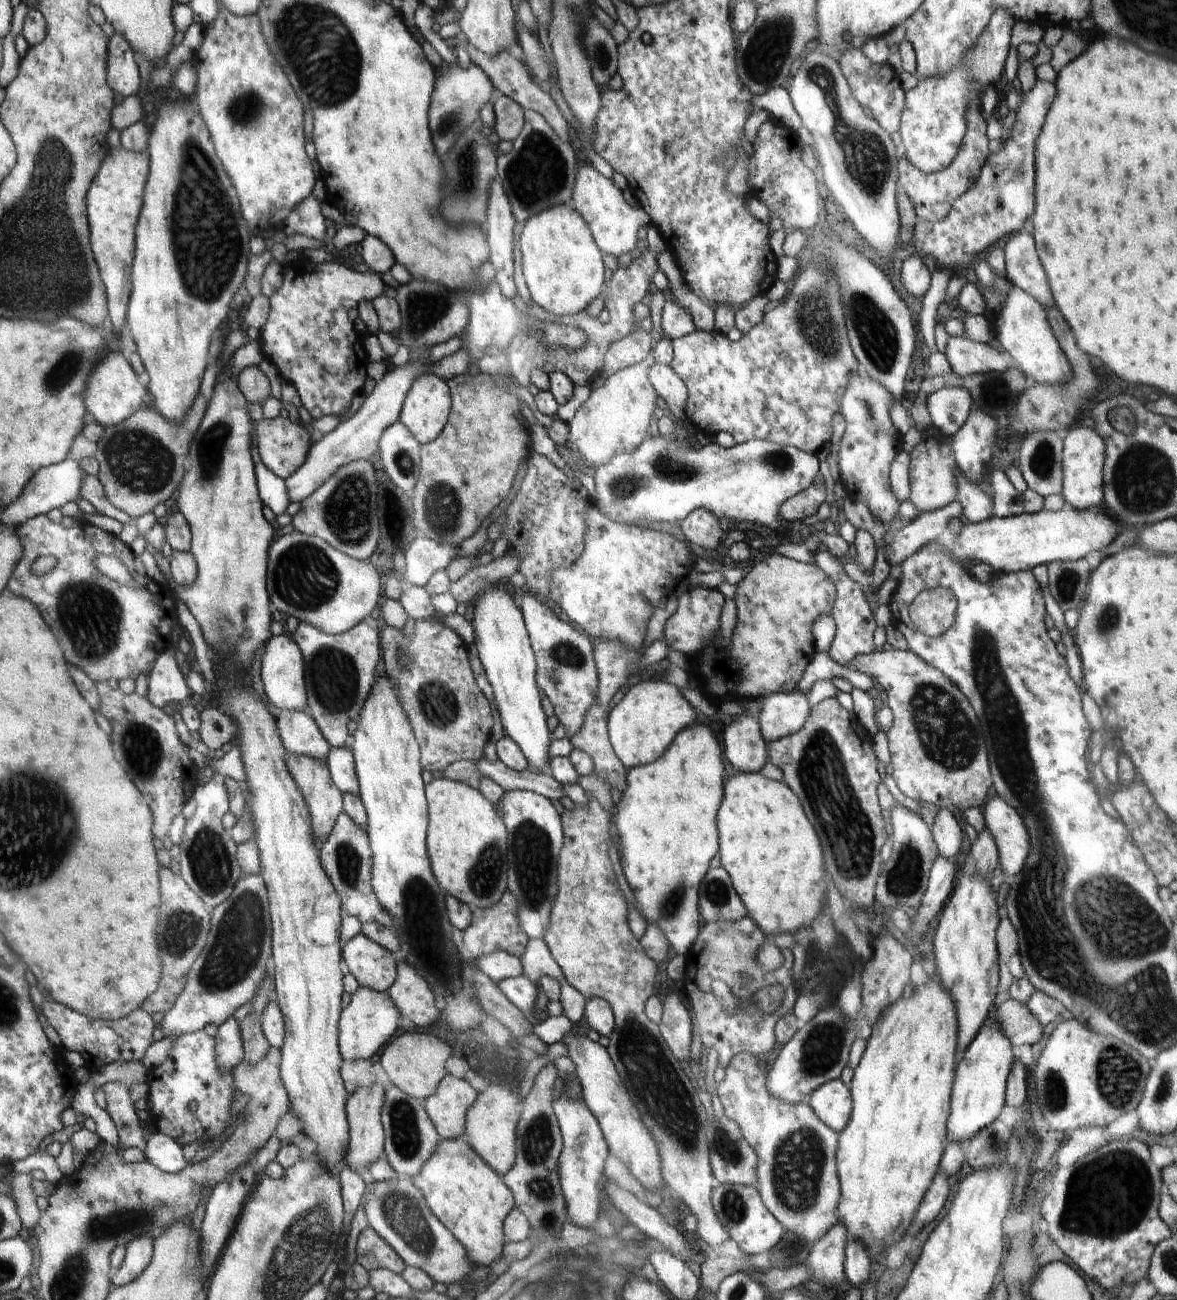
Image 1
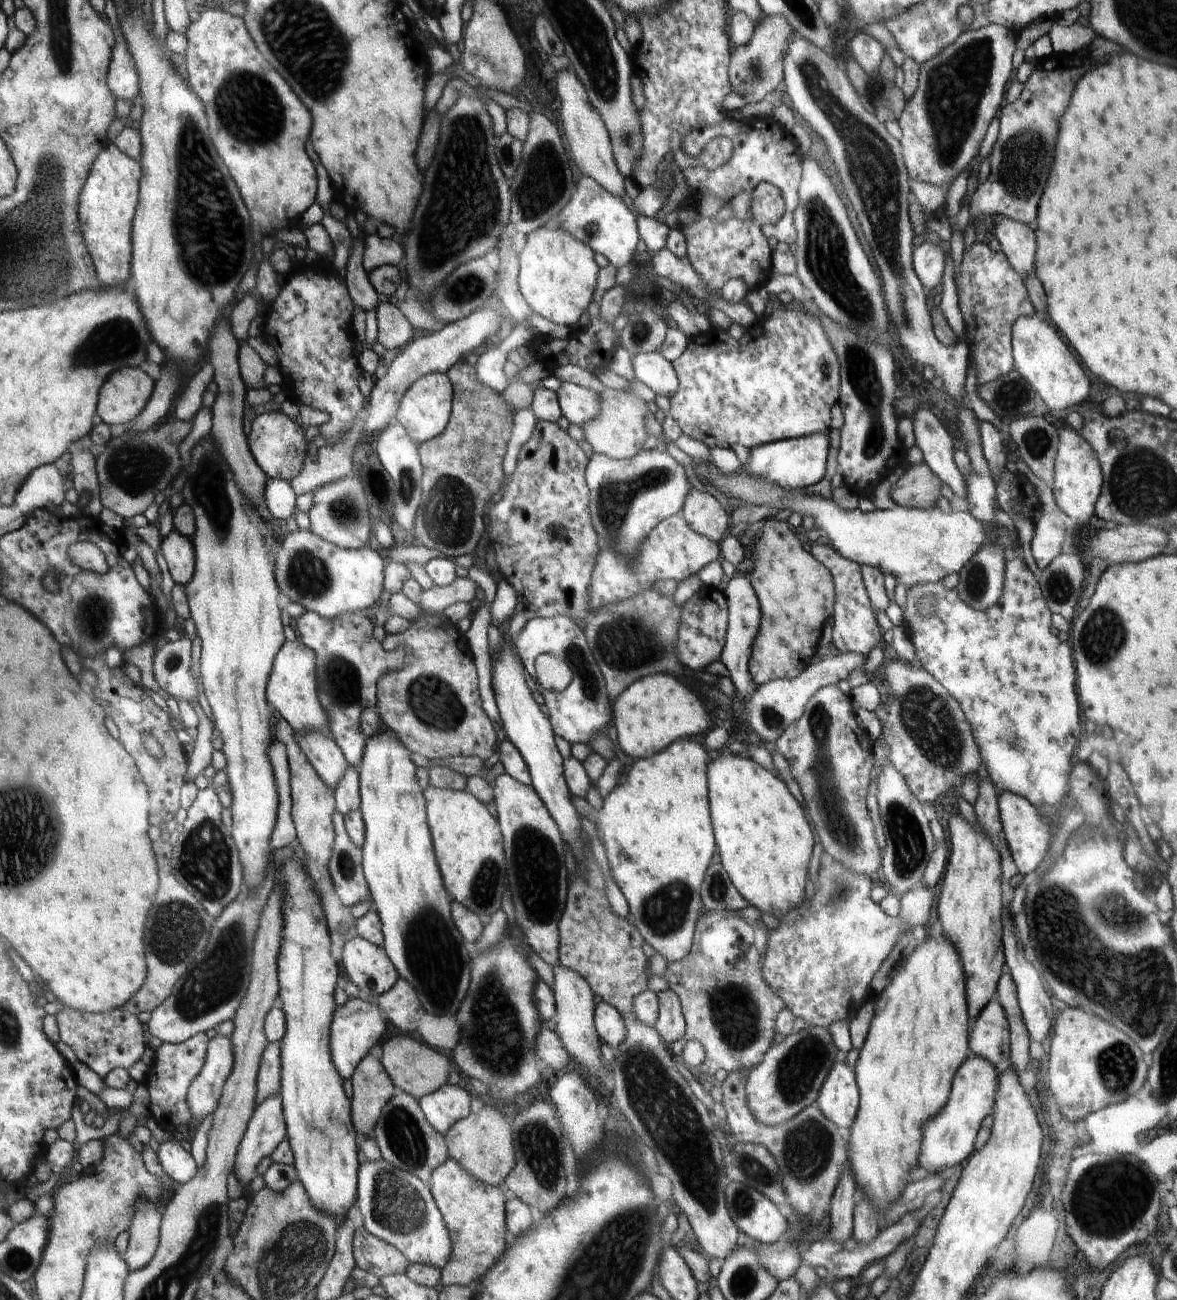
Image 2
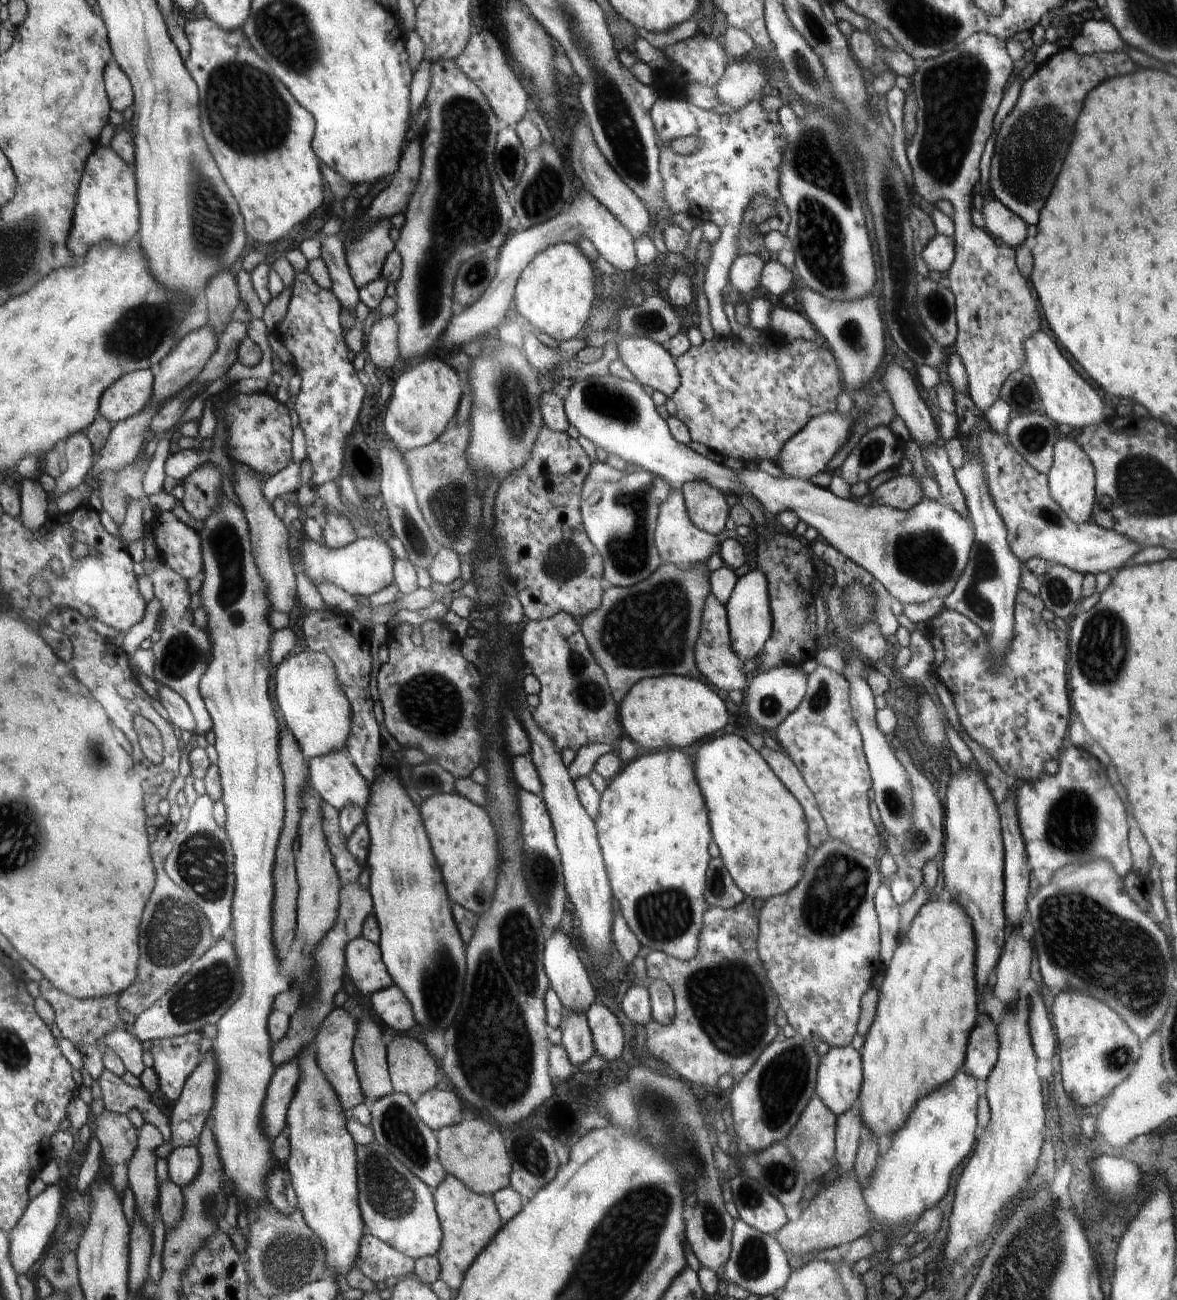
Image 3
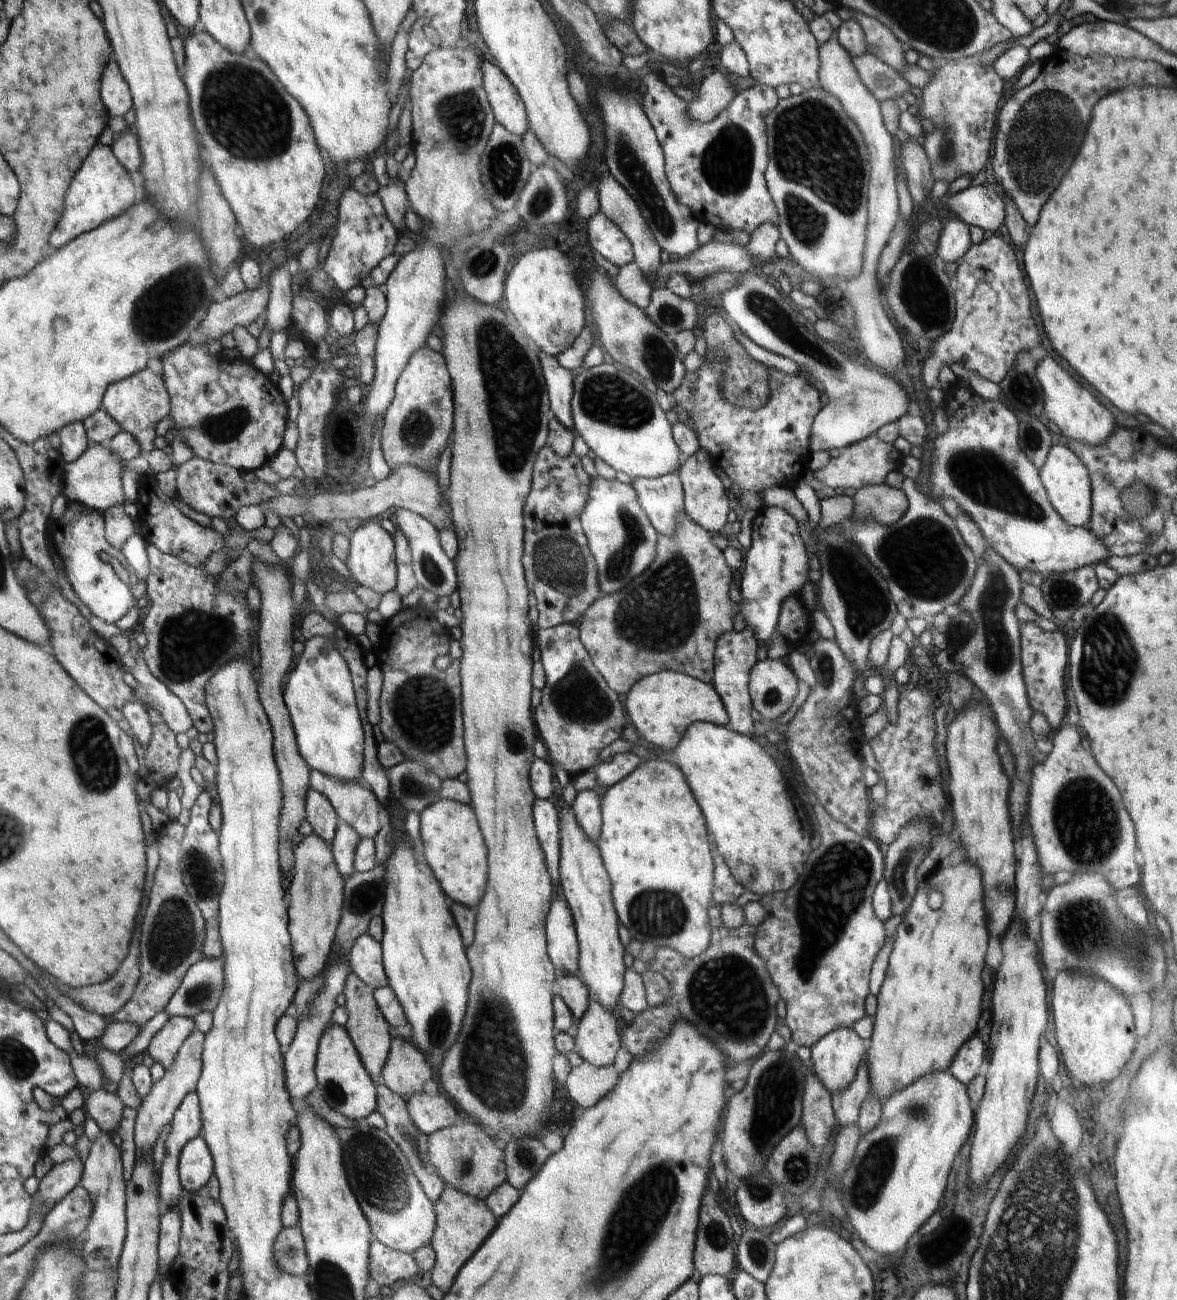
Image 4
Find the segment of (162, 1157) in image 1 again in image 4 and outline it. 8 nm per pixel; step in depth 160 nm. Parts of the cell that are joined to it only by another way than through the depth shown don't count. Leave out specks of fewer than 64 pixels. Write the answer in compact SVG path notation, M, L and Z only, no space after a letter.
M199 1135L189 1140L182 1149L180 1176L182 1186L190 1192L197 1192L212 1178L213 1155L209 1145Z

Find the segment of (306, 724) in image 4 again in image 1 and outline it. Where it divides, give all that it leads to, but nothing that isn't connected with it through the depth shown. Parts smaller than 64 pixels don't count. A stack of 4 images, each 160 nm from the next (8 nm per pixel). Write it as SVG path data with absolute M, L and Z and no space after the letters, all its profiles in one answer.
M290 634L272 635L265 642L261 665L264 692L275 707L288 710L306 709L308 695L305 693L304 655L301 653L301 647L297 645L297 641Z

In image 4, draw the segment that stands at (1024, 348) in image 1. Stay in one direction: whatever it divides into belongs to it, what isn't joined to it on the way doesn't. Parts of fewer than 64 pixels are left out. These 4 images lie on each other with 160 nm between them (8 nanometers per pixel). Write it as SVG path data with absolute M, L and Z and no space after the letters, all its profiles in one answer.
M1046 354L1036 366L1036 378L1044 390L1044 406L1048 418L1062 430L1062 440L1077 440L1087 445L1101 445L1114 432L1112 412L1100 404L1078 380L1074 380L1050 354Z

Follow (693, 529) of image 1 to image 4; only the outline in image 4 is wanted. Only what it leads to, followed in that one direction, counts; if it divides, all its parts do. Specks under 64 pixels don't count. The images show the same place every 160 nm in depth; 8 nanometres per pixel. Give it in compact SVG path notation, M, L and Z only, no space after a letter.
M698 449L694 454L685 458L678 476L683 486L685 512L689 518L711 533L722 533L724 524L728 522L730 506L728 506L726 490L720 478L714 474L706 453Z

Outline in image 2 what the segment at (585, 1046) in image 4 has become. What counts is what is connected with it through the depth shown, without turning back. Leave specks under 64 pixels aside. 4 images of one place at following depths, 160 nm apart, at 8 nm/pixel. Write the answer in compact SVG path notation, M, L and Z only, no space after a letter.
M601 1001L595 1006L593 1023L599 1038L613 1050L625 1040L625 1021L617 1007L610 1003Z

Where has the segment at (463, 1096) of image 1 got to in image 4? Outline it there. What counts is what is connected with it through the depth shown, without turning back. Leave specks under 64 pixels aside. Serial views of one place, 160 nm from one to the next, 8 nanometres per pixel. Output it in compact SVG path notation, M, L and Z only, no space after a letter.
M422 1091L408 1097L406 1102L414 1124L417 1124L424 1134L429 1135L438 1129L445 1129L461 1122L452 1102L444 1098L440 1092L432 1096Z

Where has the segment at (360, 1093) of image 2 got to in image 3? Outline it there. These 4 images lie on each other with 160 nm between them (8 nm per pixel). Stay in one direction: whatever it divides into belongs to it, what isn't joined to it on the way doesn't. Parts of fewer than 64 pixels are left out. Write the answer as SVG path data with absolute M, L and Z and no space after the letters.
M359 1008L357 1014L359 1030L353 1046L353 1058L361 1089L365 1092L364 1103L370 1108L374 1102L394 1092L389 1074L388 1040L368 1012Z

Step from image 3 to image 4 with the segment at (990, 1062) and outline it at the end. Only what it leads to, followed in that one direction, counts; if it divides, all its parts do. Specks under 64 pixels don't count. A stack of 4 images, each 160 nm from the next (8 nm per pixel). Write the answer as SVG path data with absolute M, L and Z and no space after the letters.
M972 1038L962 1046L962 1054L958 1054L958 1062L954 1062L946 1072L953 1074L958 1080L968 1084L978 1075L982 1075L987 1064L988 1047L982 1039Z

